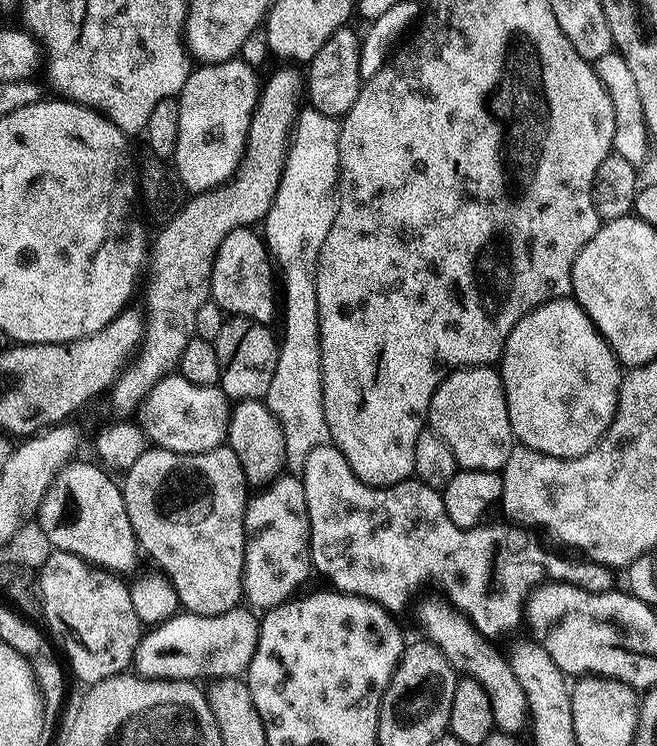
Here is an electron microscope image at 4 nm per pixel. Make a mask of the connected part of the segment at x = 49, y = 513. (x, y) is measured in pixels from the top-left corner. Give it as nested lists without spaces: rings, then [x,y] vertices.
[[[99,463],[67,464],[57,474],[46,498],[38,509],[38,523],[49,538],[50,545],[57,552],[69,552],[81,556],[89,564],[117,574],[125,574],[136,564],[136,559],[141,559],[142,552],[136,543],[136,535],[130,526],[130,518],[126,514],[126,502],[121,485],[111,480],[113,478]]]

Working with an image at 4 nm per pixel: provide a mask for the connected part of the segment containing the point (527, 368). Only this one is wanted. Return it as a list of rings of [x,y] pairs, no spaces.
[[[575,298],[547,300],[533,312],[527,312],[514,330],[510,330],[510,338],[506,338],[498,371],[504,384],[513,437],[523,447],[532,448],[543,456],[573,460],[586,454],[603,438],[616,413],[622,365]]]

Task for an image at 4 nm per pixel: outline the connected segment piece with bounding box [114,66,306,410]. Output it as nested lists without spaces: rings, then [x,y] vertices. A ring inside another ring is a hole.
[[[280,66],[268,81],[263,81],[248,127],[244,157],[232,178],[217,188],[195,193],[188,198],[192,200],[181,206],[180,212],[159,232],[157,238],[155,235],[142,351],[129,363],[114,385],[116,400],[122,407],[139,409],[149,390],[163,376],[177,371],[182,350],[186,350],[186,342],[195,333],[198,310],[209,303],[212,295],[212,267],[222,238],[226,238],[226,234],[235,228],[259,225],[270,210],[288,157],[292,126],[306,92],[305,77],[294,71],[293,67]]]

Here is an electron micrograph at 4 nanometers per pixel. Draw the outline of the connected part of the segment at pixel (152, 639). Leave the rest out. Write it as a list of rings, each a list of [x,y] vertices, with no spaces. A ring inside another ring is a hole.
[[[237,606],[229,612],[203,616],[181,610],[166,622],[149,627],[136,647],[134,672],[146,680],[215,682],[247,673],[258,646],[260,621],[255,611]]]

